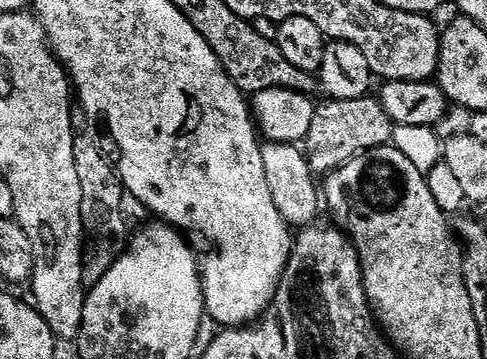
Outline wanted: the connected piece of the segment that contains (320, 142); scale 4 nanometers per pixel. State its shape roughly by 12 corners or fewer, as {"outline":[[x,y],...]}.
{"outline":[[378,98],[331,99],[305,140],[311,170],[330,174],[394,140]]}

